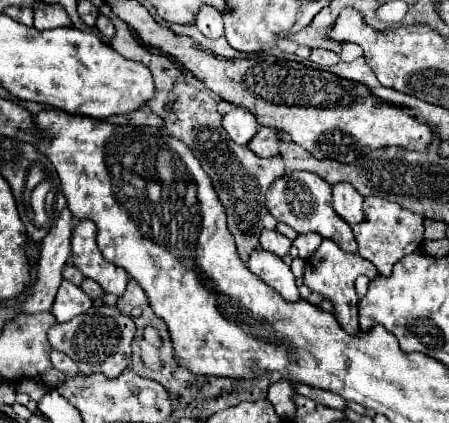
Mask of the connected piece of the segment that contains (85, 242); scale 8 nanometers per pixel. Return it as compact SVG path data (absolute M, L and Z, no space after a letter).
M80 221L72 233L72 259L74 265L88 277L94 279L106 293L120 297L126 291L128 275L124 269L108 263L96 243L94 221Z

